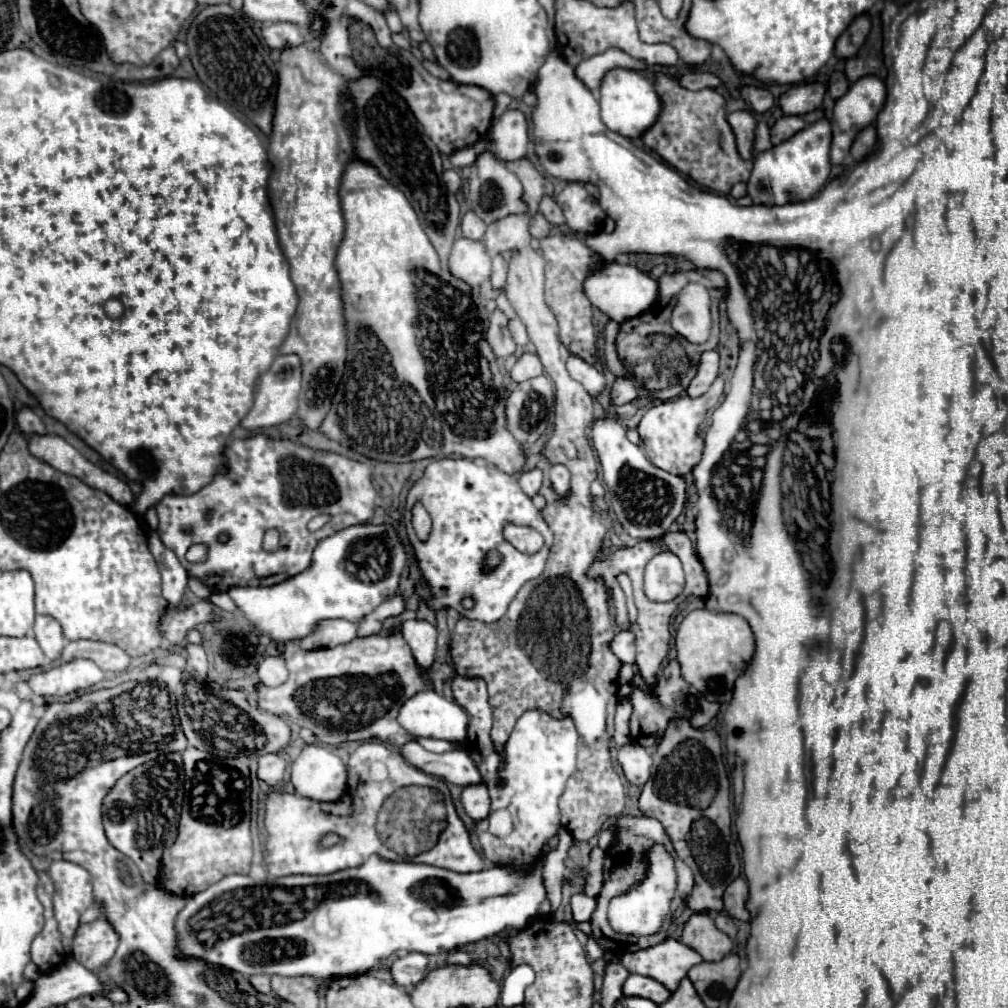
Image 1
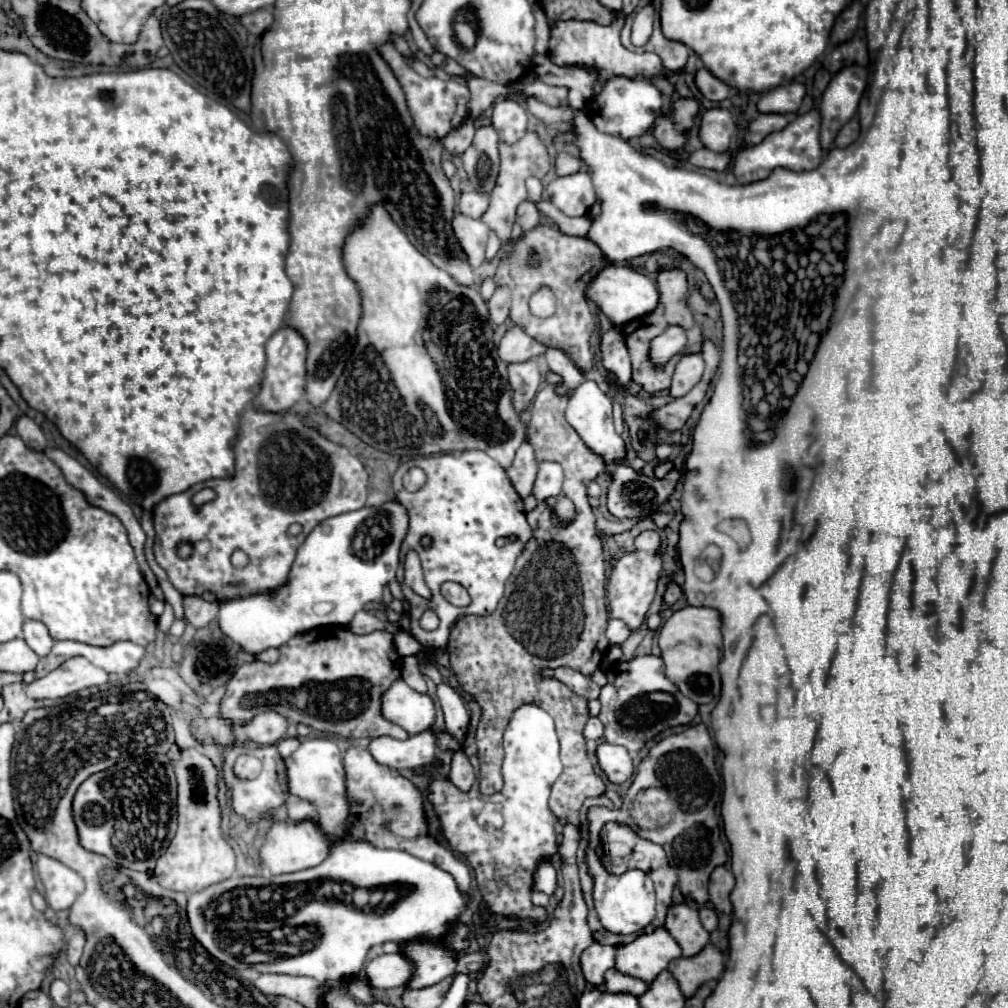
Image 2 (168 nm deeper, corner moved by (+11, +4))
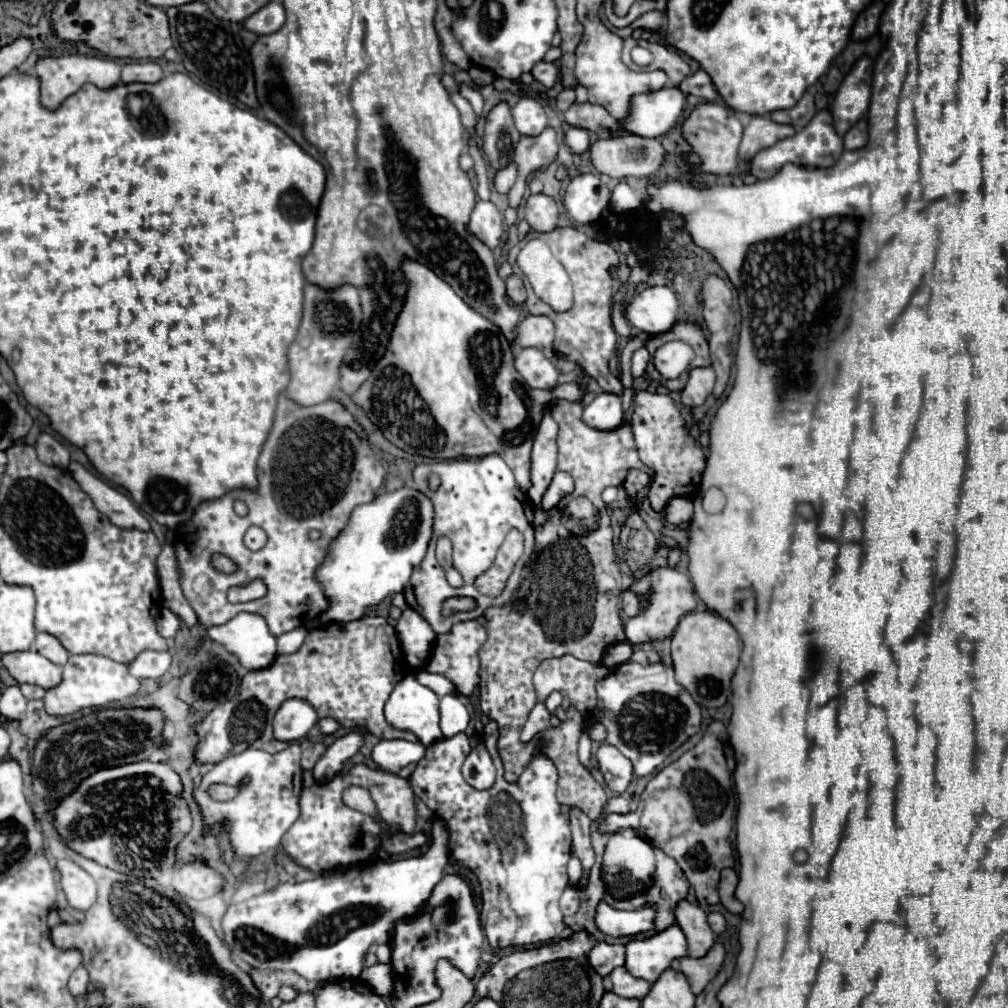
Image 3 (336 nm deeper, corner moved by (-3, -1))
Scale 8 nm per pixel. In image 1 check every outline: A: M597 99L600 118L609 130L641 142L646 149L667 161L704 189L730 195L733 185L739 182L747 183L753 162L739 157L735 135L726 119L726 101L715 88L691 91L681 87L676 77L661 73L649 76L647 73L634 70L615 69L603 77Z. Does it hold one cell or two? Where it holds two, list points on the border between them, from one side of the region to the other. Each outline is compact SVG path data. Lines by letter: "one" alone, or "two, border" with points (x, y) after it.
A: two, border (651, 76), (654, 89), (661, 100), (661, 108), (657, 119), (639, 137), (639, 140)

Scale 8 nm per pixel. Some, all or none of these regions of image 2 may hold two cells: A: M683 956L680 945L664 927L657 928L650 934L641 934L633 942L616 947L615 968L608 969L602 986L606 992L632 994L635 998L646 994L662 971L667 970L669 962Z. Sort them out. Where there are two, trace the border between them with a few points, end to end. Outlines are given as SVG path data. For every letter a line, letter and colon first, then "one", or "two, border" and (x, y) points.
A: two, border (614, 968), (643, 979), (648, 984)

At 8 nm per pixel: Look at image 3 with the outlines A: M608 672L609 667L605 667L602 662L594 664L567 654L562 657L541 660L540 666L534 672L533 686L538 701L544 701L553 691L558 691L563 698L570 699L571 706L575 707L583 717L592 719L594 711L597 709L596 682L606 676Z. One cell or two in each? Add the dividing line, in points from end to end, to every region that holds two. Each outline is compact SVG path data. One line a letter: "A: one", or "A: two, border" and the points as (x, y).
A: one

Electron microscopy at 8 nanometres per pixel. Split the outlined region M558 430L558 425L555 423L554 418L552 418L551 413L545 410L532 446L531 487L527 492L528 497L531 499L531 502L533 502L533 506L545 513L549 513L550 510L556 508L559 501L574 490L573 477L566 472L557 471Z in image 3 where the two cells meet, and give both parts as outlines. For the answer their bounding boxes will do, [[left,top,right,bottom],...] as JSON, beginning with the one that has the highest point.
[[527,410,558,506],[538,471,573,513]]

